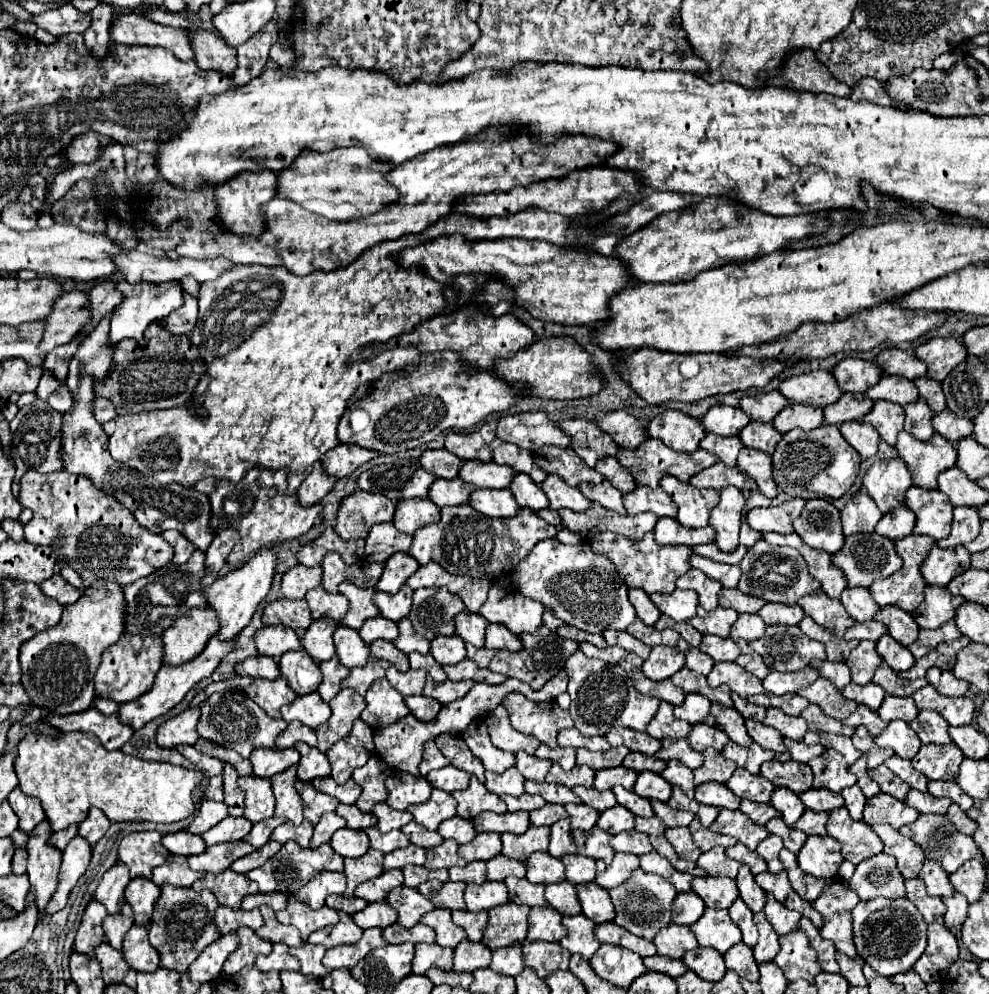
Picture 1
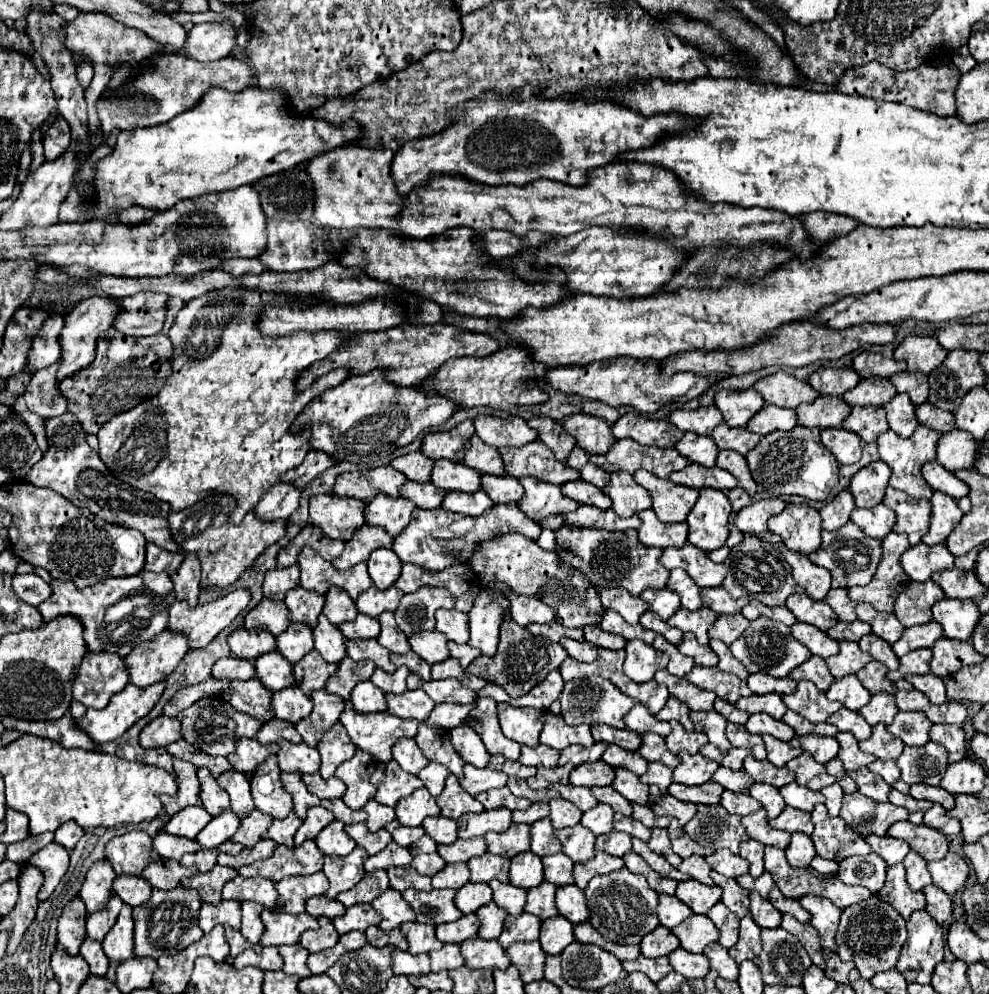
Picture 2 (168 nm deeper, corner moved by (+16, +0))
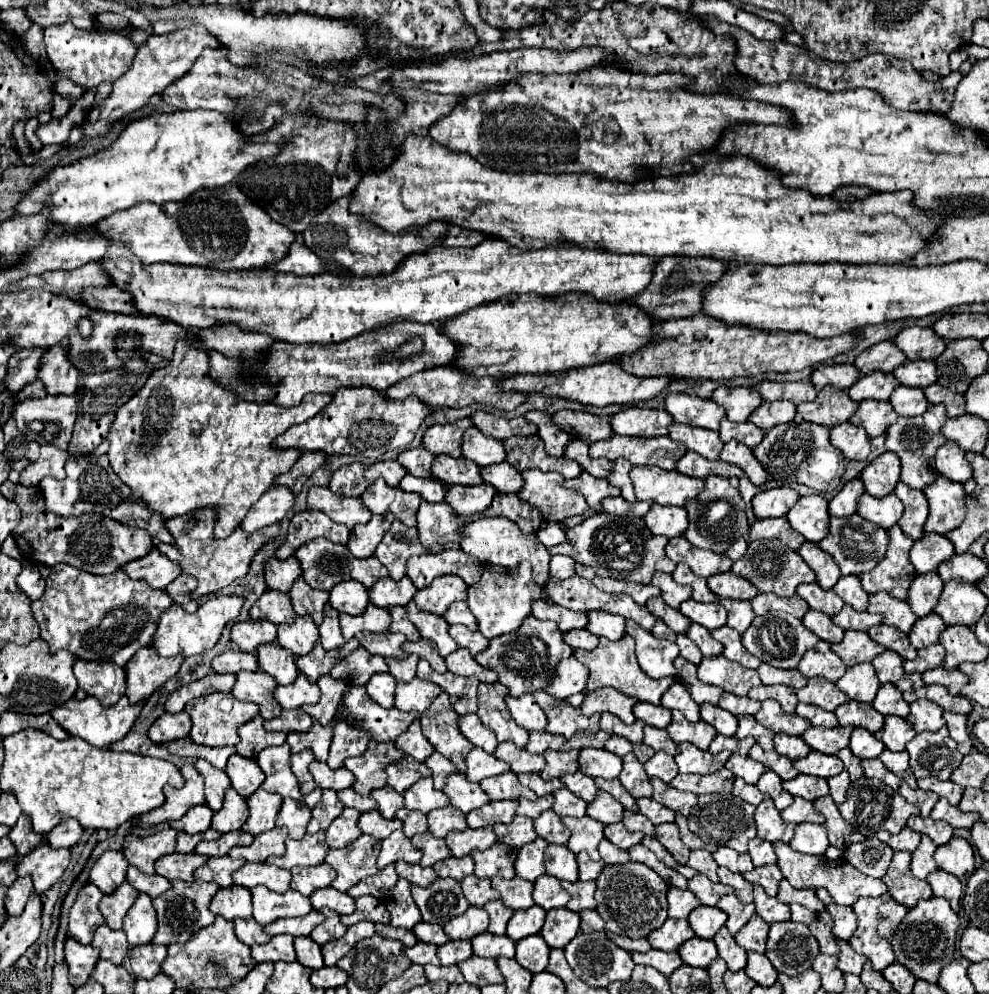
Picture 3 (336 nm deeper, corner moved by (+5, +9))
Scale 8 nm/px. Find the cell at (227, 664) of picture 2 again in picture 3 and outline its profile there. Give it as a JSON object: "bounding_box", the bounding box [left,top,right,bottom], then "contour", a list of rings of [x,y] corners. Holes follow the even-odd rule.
{"bounding_box":[213,651,259,673],"contour":[[[227,651],[221,653],[213,659],[213,669],[217,673],[241,673],[241,671],[259,671],[259,661],[257,655],[253,653],[245,653],[245,651]]]}

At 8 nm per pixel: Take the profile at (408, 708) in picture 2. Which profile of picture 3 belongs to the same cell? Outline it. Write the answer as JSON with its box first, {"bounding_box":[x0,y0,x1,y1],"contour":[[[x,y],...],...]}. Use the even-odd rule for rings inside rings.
{"bounding_box":[395,679,441,713],"contour":[[[413,679],[411,683],[397,683],[395,691],[395,707],[399,711],[419,711],[423,713],[429,709],[433,699],[441,693],[439,685],[433,681],[423,681],[423,679]]]}

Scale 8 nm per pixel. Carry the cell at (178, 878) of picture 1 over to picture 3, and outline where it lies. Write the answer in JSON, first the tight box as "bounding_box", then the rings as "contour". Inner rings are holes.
{"bounding_box":[155,853,209,881],"contour":[[[171,853],[171,855],[163,855],[161,859],[157,859],[155,871],[157,871],[161,877],[165,877],[165,879],[191,881],[195,869],[201,867],[207,859],[209,859],[209,857],[197,855],[197,853],[189,853],[189,855]]]}

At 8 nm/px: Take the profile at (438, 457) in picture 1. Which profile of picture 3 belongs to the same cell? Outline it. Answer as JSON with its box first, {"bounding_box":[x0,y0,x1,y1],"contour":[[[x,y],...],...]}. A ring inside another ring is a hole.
{"bounding_box":[397,447,435,477],"contour":[[[415,447],[399,453],[397,461],[415,477],[431,477],[431,465],[435,455],[431,455],[425,447]]]}

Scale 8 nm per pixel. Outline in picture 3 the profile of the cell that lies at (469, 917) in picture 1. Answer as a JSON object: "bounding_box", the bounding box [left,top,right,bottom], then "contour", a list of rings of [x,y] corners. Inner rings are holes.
{"bounding_box":[445,907,489,939],"contour":[[[469,907],[463,915],[451,919],[445,925],[449,939],[473,939],[477,933],[485,933],[489,925],[489,915],[483,907]]]}

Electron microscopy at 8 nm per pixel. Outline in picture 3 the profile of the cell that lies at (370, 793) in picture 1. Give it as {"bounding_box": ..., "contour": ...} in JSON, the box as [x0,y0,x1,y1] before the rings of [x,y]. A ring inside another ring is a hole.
{"bounding_box":[345,741,405,795],"contour":[[[369,741],[365,753],[351,757],[345,761],[345,767],[355,775],[355,785],[353,789],[359,795],[369,795],[371,789],[375,787],[383,787],[387,783],[387,775],[385,775],[385,765],[393,763],[395,759],[405,757],[403,751],[399,751],[395,747],[395,743],[377,743],[377,741]]]}

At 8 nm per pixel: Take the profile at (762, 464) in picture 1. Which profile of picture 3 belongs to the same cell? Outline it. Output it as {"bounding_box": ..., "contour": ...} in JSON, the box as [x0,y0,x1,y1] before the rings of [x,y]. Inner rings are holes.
{"bounding_box":[721,441,767,485],"contour":[[[731,441],[731,443],[725,443],[723,451],[721,451],[721,461],[727,461],[727,463],[735,463],[737,467],[741,467],[745,471],[745,475],[755,483],[755,485],[763,485],[767,481],[767,473],[765,469],[761,467],[761,463],[755,459],[753,451],[739,443],[739,441]]]}

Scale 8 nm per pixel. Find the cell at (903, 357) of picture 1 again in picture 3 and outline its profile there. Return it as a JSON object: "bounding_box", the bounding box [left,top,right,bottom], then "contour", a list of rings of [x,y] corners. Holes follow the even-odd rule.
{"bounding_box":[855,341,907,375],"contour":[[[893,341],[877,343],[869,349],[865,349],[857,359],[855,367],[861,371],[861,375],[869,375],[873,371],[893,371],[895,367],[903,365],[907,357],[897,349]]]}

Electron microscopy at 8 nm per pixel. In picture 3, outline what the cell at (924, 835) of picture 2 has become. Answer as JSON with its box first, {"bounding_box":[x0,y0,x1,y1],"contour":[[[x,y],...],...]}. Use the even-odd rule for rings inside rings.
{"bounding_box":[907,817,953,845],"contour":[[[909,817],[907,819],[907,827],[917,831],[917,833],[921,833],[921,835],[931,837],[931,841],[935,845],[945,845],[953,837],[953,827],[947,821],[935,821],[931,817],[927,817],[927,819],[923,819],[923,817]]]}

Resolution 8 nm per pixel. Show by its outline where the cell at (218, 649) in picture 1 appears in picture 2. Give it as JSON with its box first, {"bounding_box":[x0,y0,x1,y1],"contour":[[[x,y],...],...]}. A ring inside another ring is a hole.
{"bounding_box":[74,682,164,746],"contour":[[[156,682],[156,684],[148,686],[148,688],[136,688],[134,684],[128,684],[122,692],[118,692],[116,696],[112,696],[110,704],[108,704],[104,710],[88,708],[86,714],[84,714],[80,720],[74,720],[74,724],[76,724],[82,732],[86,732],[88,738],[90,738],[96,746],[100,746],[100,744],[104,744],[104,742],[110,742],[110,740],[114,740],[114,738],[120,738],[136,720],[144,718],[144,716],[152,710],[152,706],[158,702],[158,698],[162,696],[162,692],[164,692],[164,682]]]}

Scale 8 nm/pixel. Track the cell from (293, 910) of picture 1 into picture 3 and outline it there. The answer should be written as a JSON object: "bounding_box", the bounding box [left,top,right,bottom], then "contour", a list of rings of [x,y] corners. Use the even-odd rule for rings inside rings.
{"bounding_box":[265,909,325,937],"contour":[[[317,909],[309,911],[307,915],[303,917],[293,917],[293,919],[279,919],[279,921],[273,921],[271,925],[265,925],[265,931],[269,935],[281,935],[281,933],[289,933],[293,937],[299,937],[299,935],[311,935],[311,931],[325,921],[325,915]]]}

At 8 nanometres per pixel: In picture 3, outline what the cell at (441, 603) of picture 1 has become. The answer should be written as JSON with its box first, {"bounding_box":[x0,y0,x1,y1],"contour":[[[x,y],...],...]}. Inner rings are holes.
{"bounding_box":[413,575,467,615],"contour":[[[441,575],[433,579],[433,583],[425,589],[419,589],[413,601],[421,611],[443,615],[447,607],[455,601],[467,599],[467,585],[457,575]]]}

